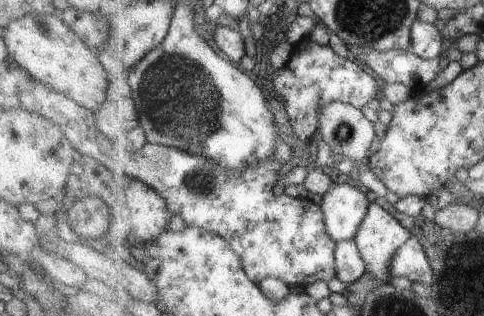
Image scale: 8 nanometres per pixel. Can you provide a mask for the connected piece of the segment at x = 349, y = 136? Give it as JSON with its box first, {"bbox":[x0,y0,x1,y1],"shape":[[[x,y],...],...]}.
{"bbox":[319,101,378,161],"shape":[[[342,101],[328,103],[320,109],[319,132],[322,140],[333,149],[337,160],[346,158],[354,161],[364,160],[378,136],[375,122],[366,118],[366,114],[357,106]]]}

